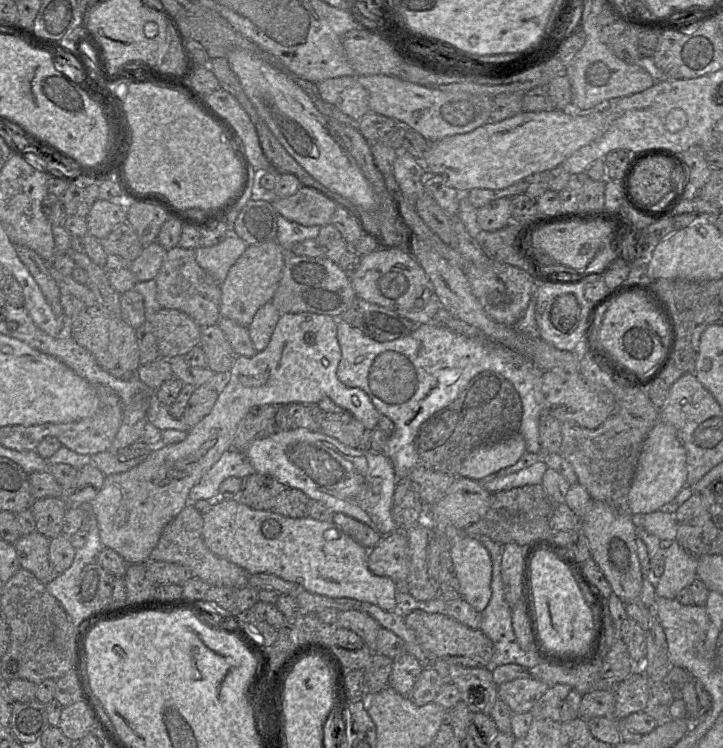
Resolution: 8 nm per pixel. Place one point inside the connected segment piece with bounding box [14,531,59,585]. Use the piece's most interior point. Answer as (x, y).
(33, 549)

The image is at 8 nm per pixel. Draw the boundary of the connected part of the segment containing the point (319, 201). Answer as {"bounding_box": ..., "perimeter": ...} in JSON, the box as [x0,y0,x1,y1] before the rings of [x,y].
{"bounding_box":[272,186,338,226],"perimeter":[[[302,186],[294,195],[272,198],[277,214],[302,226],[324,226],[331,223],[338,204],[315,188]]]}

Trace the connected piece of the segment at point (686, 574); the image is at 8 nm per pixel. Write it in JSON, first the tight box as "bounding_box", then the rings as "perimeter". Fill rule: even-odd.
{"bounding_box":[655,541,697,599],"perimeter":[[[677,541],[666,548],[664,572],[655,586],[656,596],[673,599],[697,578],[697,557],[691,555]]]}

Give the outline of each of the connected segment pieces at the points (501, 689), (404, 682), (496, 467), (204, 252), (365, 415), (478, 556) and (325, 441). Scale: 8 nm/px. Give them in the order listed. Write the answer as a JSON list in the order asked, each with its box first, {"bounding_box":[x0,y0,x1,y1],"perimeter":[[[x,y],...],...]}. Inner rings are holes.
[{"bounding_box":[497,678,551,713],"perimeter":[[[516,678],[497,687],[498,698],[514,713],[528,713],[551,685],[529,678]]]},{"bounding_box":[389,652,424,697],"perimeter":[[[405,652],[393,659],[393,668],[389,679],[389,687],[407,697],[424,669],[414,656]]]},{"bounding_box":[458,433,526,481],"perimeter":[[[520,433],[512,434],[498,442],[475,449],[461,464],[458,476],[474,481],[515,464],[526,451],[526,443]]]},{"bounding_box":[195,233,249,285],"perimeter":[[[231,233],[223,242],[195,249],[195,259],[220,285],[225,281],[230,268],[236,263],[249,245],[240,237]]]},{"bounding_box":[89,312,381,565],"perimeter":[[[308,312],[281,314],[267,347],[251,357],[237,356],[228,375],[223,377],[212,410],[195,426],[190,427],[182,442],[153,447],[147,458],[134,468],[105,477],[101,490],[89,503],[89,511],[97,520],[103,547],[116,551],[128,565],[146,564],[164,528],[189,503],[191,489],[225,452],[233,448],[239,423],[255,406],[302,403],[316,404],[322,409],[318,402],[325,398],[332,400],[342,410],[340,412],[350,413],[367,430],[378,428],[381,415],[368,395],[359,388],[346,387],[338,380],[337,368],[340,360],[337,318]]]},{"bounding_box":[450,534,492,613],"perimeter":[[[460,534],[450,555],[461,597],[481,613],[491,599],[492,560],[478,537]]]},{"bounding_box":[244,429,398,537],"perimeter":[[[307,429],[276,431],[253,442],[244,453],[255,472],[270,475],[284,485],[301,490],[311,500],[323,503],[333,514],[350,516],[368,525],[382,537],[398,531],[391,511],[398,479],[390,459],[383,453],[354,449],[335,438]]]}]

